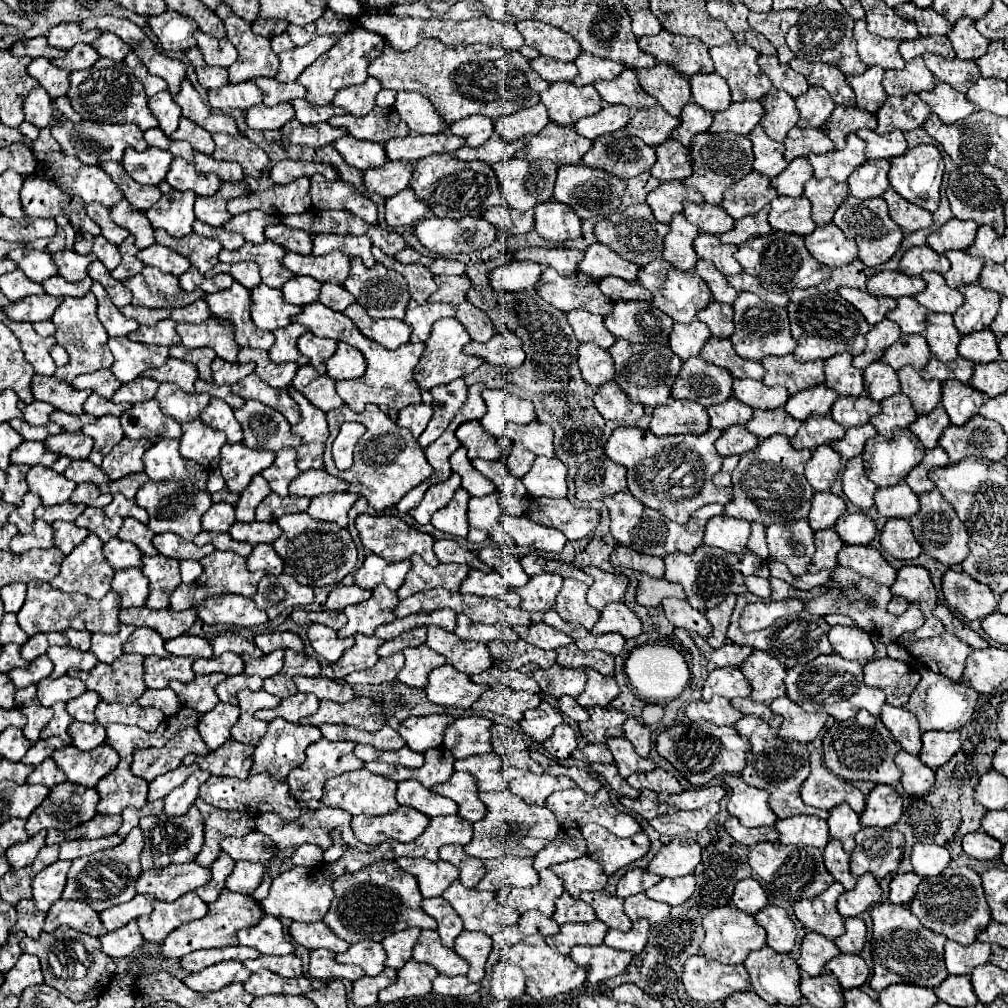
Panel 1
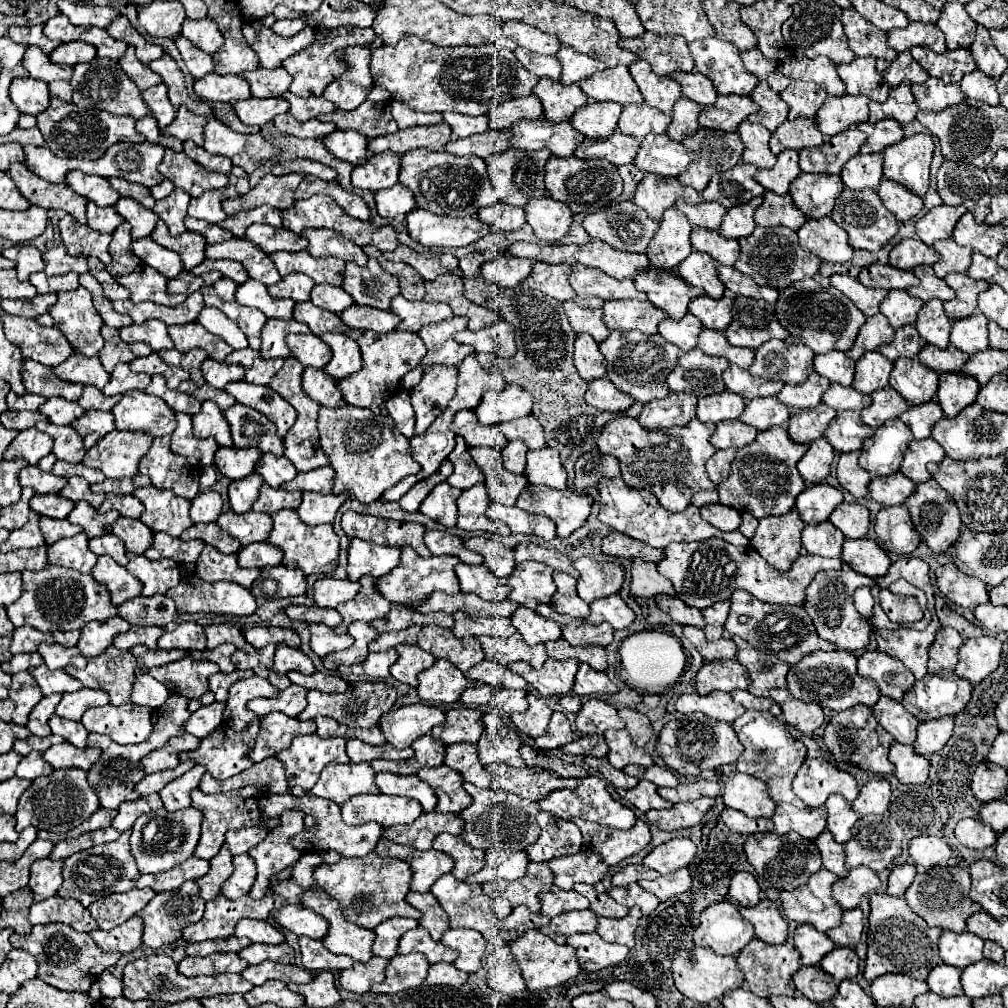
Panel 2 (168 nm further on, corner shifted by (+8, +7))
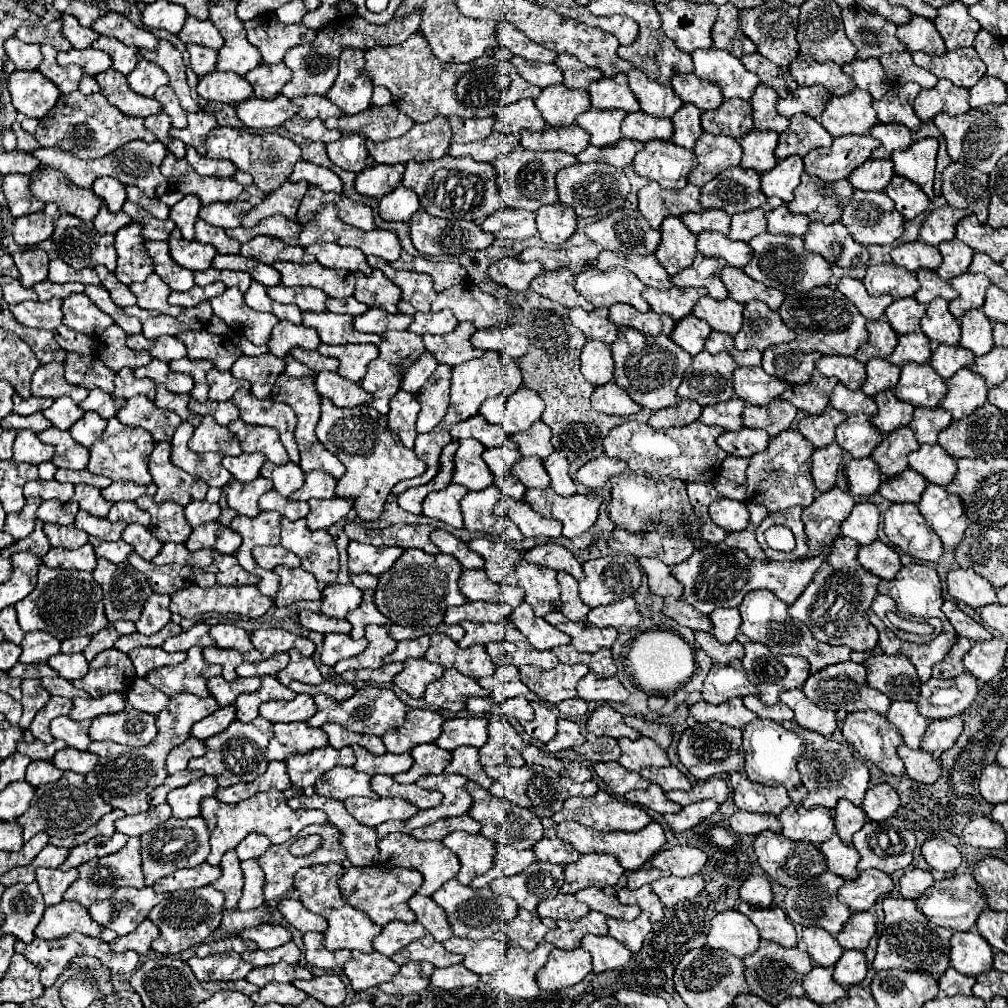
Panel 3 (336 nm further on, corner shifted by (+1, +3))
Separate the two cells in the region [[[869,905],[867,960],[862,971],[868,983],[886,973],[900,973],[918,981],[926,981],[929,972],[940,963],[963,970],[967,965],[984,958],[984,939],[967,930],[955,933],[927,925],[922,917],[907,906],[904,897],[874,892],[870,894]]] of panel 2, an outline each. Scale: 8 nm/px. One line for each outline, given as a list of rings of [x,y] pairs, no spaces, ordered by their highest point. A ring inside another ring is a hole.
[[[886,893],[870,894],[871,905],[868,919],[867,960],[862,971],[868,983],[886,973],[909,975],[918,981],[926,981],[929,972],[941,963],[938,951],[938,938],[942,929],[927,925],[907,906],[904,897],[894,897]]]
[[[942,930],[938,938],[938,951],[942,964],[963,970],[984,958],[984,939],[967,930],[963,933]]]

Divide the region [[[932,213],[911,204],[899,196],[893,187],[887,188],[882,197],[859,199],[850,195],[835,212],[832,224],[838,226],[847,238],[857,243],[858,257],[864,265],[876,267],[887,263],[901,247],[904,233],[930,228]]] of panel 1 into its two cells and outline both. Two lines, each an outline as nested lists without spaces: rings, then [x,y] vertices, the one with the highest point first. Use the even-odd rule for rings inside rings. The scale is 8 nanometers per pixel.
[[[893,187],[887,188],[882,198],[887,202],[892,221],[900,226],[902,232],[911,233],[930,228],[933,222],[932,213],[905,200],[893,190]]]
[[[850,195],[835,212],[832,224],[838,226],[847,238],[853,238],[857,243],[858,257],[864,265],[876,267],[887,263],[897,253],[904,238],[904,232],[888,212],[888,205],[882,197],[859,199]]]

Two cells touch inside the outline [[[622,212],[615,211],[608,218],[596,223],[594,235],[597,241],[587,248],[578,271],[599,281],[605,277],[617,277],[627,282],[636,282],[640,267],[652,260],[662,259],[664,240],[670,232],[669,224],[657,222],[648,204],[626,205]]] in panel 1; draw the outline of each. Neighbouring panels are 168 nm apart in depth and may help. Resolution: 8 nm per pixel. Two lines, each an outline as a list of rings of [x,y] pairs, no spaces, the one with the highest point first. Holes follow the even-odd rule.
[[[632,204],[626,207],[622,212],[615,211],[608,218],[596,223],[594,235],[597,241],[640,267],[646,266],[652,260],[662,259],[665,236],[670,232],[669,224],[657,222],[648,204]]]
[[[596,242],[587,248],[584,258],[578,265],[578,271],[599,281],[605,277],[617,277],[627,282],[636,282],[640,266],[621,258],[609,247]]]

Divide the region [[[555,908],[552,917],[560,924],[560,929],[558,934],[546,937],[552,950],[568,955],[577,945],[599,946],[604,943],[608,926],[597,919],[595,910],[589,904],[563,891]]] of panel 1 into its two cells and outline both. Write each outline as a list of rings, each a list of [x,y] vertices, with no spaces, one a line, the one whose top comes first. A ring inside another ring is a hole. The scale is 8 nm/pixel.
[[[567,891],[556,901],[555,913],[552,915],[557,924],[588,923],[597,919],[595,910],[580,898],[573,898]]]
[[[598,919],[588,923],[565,923],[560,925],[558,934],[546,937],[546,942],[552,950],[568,955],[571,948],[577,945],[603,944],[607,929],[608,926]]]

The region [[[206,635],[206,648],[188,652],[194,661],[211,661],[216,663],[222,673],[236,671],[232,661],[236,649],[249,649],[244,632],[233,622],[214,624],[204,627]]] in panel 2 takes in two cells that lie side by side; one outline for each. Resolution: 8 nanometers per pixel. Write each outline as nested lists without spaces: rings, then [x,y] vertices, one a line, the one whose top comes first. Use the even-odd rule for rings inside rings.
[[[233,622],[208,625],[204,627],[204,632],[206,635],[206,648],[214,649],[222,643],[228,643],[233,644],[236,649],[249,649],[244,632],[238,626],[234,626]]]
[[[222,643],[214,649],[195,650],[188,652],[188,655],[194,661],[211,661],[216,663],[222,673],[231,673],[236,671],[236,667],[232,661],[235,650],[236,647],[233,644]]]

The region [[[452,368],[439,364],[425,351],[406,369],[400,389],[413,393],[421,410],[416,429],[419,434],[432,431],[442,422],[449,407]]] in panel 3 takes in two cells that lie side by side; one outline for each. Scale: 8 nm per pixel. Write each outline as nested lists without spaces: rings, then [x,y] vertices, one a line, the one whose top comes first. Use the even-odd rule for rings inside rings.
[[[425,351],[404,372],[400,389],[407,393],[416,394],[420,387],[424,385],[424,382],[432,376],[434,370],[438,368],[438,364],[436,358],[434,358],[430,352]]]
[[[438,364],[432,376],[414,394],[421,405],[416,423],[419,434],[432,431],[446,415],[450,400],[451,377],[452,368],[446,364]]]

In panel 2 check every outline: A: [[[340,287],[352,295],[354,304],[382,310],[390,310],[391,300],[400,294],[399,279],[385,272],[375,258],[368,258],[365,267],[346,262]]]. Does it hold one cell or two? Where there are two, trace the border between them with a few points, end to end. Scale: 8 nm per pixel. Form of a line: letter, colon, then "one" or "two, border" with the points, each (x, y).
A: one

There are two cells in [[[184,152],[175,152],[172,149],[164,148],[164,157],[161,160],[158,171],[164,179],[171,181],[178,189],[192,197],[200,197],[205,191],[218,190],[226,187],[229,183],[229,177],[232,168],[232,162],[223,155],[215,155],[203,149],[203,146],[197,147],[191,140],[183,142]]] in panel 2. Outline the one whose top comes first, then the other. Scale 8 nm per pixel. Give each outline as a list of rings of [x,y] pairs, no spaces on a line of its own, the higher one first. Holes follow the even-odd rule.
[[[191,140],[183,142],[184,152],[193,162],[200,167],[208,169],[214,173],[229,174],[232,168],[232,162],[223,155],[215,155],[203,149],[203,146],[197,147]]]
[[[164,148],[164,157],[158,168],[164,179],[192,197],[200,197],[205,191],[218,190],[229,183],[227,174],[214,173],[200,167],[185,152]]]

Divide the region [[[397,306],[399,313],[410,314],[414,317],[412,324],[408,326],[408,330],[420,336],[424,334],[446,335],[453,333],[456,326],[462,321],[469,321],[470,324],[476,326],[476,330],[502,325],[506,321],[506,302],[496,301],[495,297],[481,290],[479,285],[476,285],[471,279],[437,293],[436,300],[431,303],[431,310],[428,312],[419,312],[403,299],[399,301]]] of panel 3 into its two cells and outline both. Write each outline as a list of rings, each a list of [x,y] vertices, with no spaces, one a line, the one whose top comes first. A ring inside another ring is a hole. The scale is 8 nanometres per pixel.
[[[471,279],[437,293],[431,310],[441,309],[450,309],[459,322],[469,321],[476,330],[502,325],[506,321],[506,302],[496,301]]]
[[[401,299],[398,303],[398,312],[410,314],[414,317],[408,330],[420,336],[424,334],[446,335],[453,333],[458,326],[459,321],[450,309],[441,309],[440,311],[419,312],[414,309],[410,303]]]

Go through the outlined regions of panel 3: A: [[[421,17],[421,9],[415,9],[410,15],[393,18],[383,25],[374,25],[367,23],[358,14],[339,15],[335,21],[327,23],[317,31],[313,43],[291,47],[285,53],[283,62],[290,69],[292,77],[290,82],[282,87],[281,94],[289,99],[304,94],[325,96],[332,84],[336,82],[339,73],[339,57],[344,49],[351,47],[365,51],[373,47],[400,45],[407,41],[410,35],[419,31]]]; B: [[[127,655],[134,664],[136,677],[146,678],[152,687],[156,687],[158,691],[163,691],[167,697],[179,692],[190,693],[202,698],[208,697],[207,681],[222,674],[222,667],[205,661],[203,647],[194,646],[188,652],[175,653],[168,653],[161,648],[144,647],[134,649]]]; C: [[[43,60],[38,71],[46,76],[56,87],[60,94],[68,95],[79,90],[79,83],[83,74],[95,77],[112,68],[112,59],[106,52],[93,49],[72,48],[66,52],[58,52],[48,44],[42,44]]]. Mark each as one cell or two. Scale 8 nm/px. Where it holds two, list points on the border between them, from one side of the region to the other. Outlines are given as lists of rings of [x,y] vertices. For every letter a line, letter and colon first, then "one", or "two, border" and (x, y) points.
A: one
B: two, border (187, 652), (184, 660), (175, 664), (154, 668), (145, 677)
C: two, border (59, 52), (56, 55), (56, 61), (59, 64), (75, 63), (81, 68), (83, 73)

